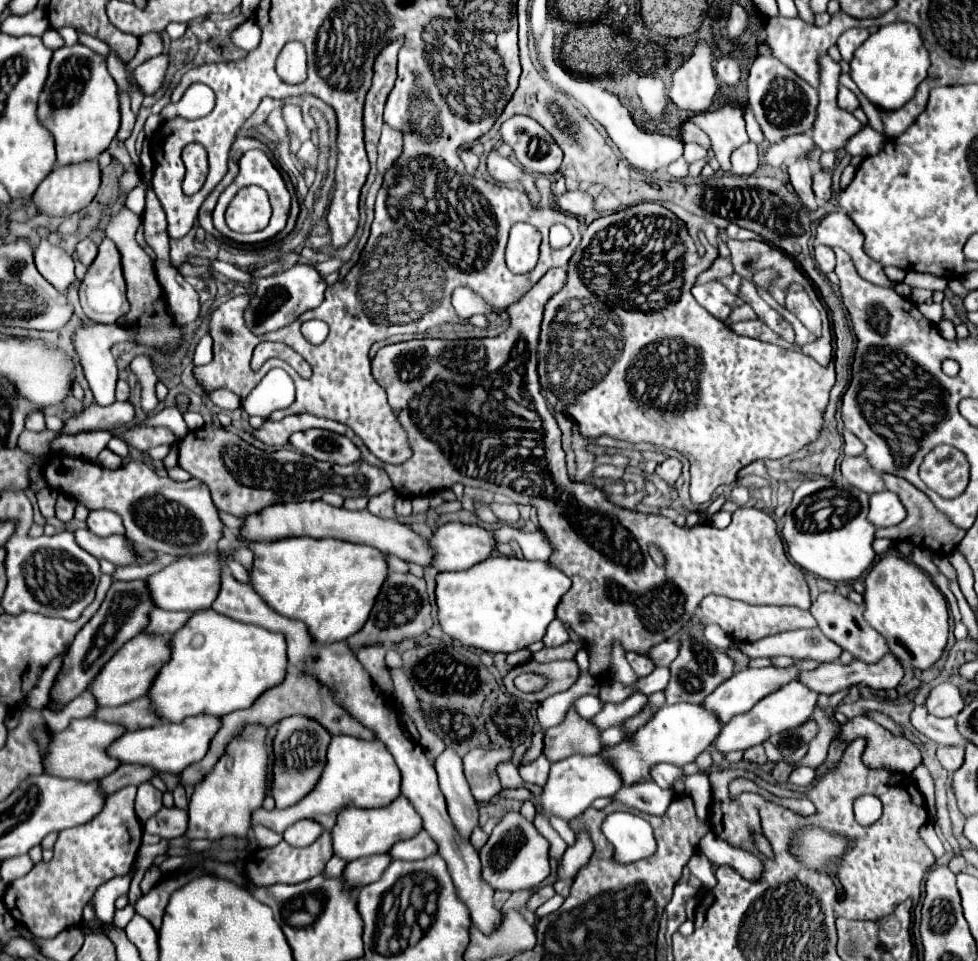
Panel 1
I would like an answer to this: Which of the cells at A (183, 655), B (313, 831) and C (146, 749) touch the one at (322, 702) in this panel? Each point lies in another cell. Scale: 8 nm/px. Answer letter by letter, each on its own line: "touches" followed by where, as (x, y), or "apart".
A: touches (258, 696)
B: apart
C: touches (208, 748)

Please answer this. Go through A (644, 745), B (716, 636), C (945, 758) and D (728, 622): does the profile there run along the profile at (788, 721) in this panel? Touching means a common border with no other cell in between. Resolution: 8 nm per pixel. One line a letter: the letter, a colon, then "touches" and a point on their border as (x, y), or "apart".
A: touches (720, 731)
B: apart
C: apart
D: apart

